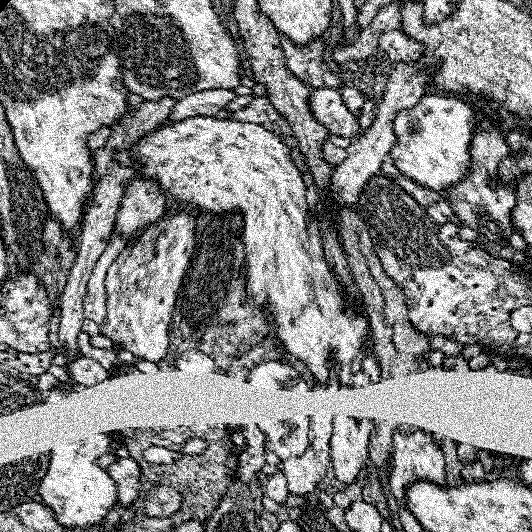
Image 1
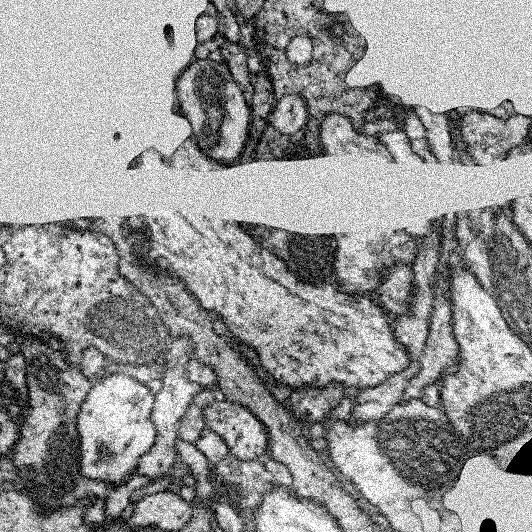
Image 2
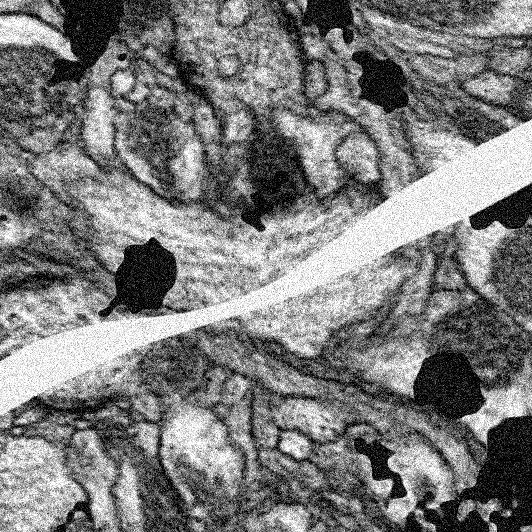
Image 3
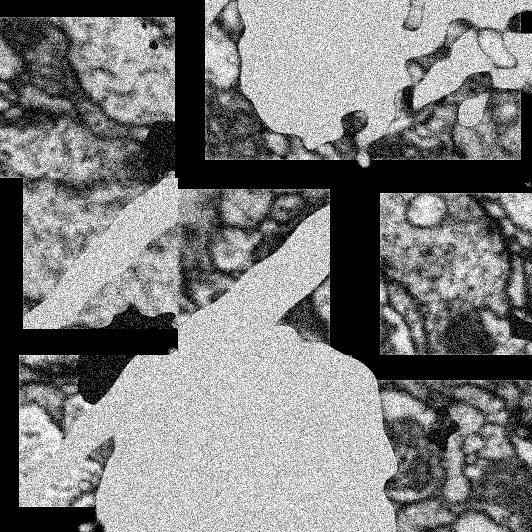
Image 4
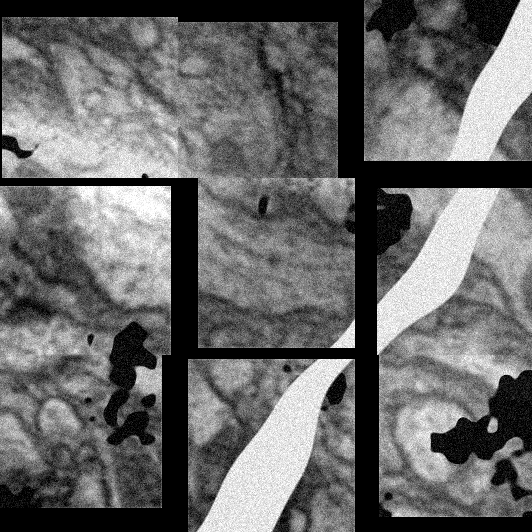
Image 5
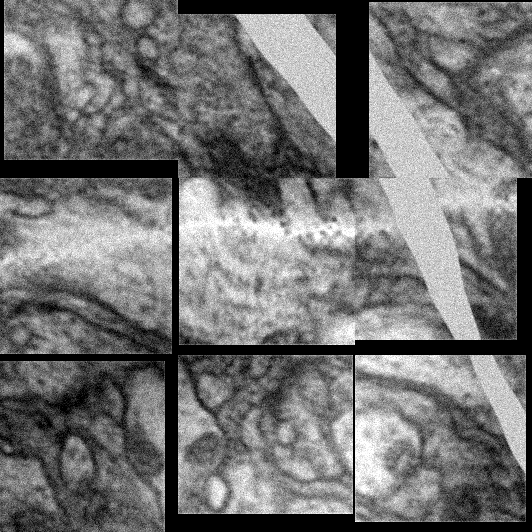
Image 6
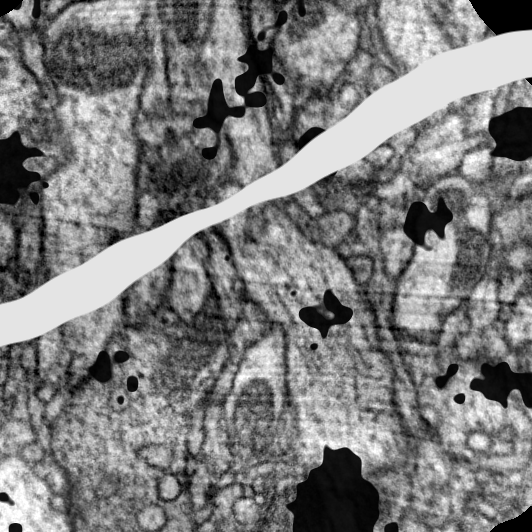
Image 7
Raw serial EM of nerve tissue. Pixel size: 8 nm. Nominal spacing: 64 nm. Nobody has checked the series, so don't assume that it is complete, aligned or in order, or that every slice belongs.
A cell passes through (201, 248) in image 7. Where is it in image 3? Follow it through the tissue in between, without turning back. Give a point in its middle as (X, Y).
(315, 142)

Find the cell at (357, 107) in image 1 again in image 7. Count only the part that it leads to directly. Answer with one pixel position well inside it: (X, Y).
(379, 154)

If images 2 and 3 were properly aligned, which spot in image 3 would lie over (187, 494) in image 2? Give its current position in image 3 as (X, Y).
(298, 497)

